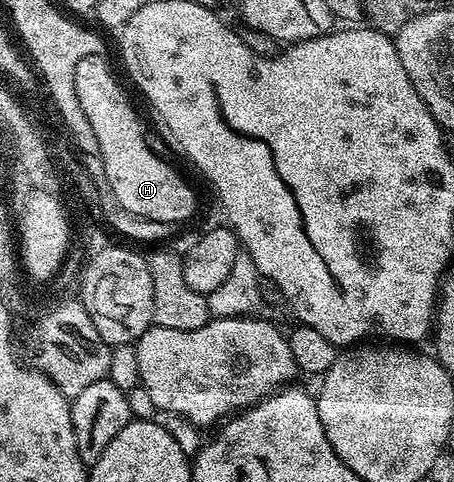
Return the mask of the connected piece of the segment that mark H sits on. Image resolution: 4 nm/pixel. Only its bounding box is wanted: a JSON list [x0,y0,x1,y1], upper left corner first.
[73,55,195,226]

